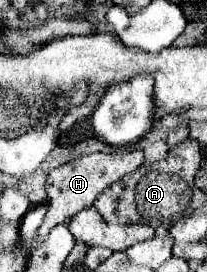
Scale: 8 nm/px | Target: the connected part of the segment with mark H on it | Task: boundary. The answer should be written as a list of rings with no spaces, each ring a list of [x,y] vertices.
[[[115,151],[115,153],[91,153],[81,159],[69,161],[57,169],[53,169],[47,177],[47,195],[49,195],[49,211],[45,215],[43,225],[39,227],[39,237],[45,237],[53,225],[63,223],[73,217],[81,209],[93,205],[93,201],[113,183],[121,181],[125,175],[133,173],[143,163],[143,151]]]

